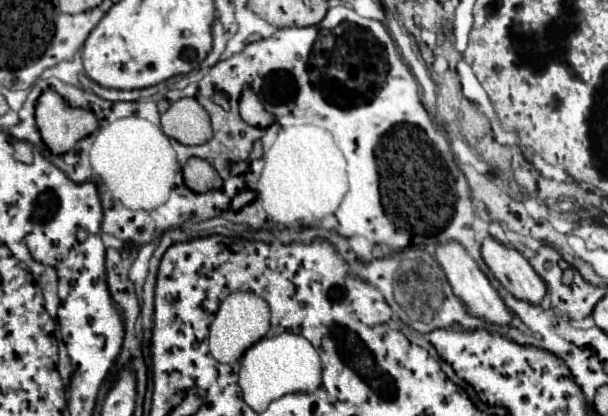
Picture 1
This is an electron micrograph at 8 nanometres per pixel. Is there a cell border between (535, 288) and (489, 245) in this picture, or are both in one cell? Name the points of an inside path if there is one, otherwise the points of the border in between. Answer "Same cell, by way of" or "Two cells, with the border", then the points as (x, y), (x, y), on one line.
Same cell, by way of (533, 291)

